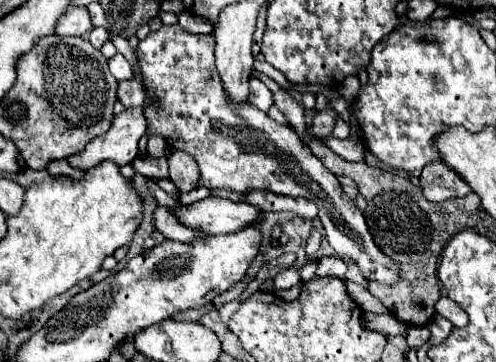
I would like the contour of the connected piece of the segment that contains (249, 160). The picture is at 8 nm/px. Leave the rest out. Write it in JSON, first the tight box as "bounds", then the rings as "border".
{"bounds":[135,25,397,283],"border":[[[163,25],[159,31],[149,33],[143,41],[139,41],[135,49],[137,69],[135,79],[139,79],[145,87],[149,103],[145,105],[145,119],[147,119],[147,137],[159,135],[167,141],[169,147],[191,155],[199,165],[199,187],[207,189],[229,189],[237,193],[247,191],[273,191],[291,197],[303,197],[317,205],[319,219],[325,227],[325,237],[329,245],[341,257],[351,257],[365,279],[375,279],[381,283],[393,283],[397,279],[397,267],[373,247],[373,237],[365,227],[363,213],[355,207],[355,203],[341,191],[337,177],[323,167],[323,163],[301,143],[297,133],[289,125],[281,125],[273,121],[267,113],[259,111],[251,103],[237,103],[233,101],[227,91],[223,89],[221,77],[215,69],[215,55],[213,55],[213,35],[193,35],[187,33],[179,25]]]}

